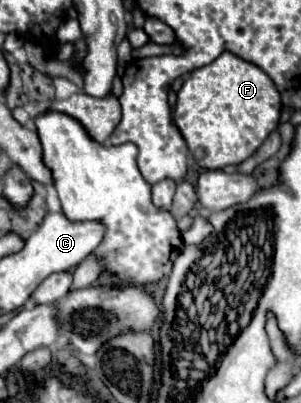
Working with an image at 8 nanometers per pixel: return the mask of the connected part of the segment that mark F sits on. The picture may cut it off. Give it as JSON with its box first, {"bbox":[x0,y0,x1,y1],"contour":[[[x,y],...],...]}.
{"bbox":[173,51,281,169],"contour":[[[225,51],[213,63],[189,73],[187,81],[177,93],[173,109],[173,125],[181,131],[193,159],[201,169],[223,169],[225,165],[239,165],[249,159],[265,141],[265,137],[277,127],[281,111],[281,95],[273,81],[253,63]]]}

